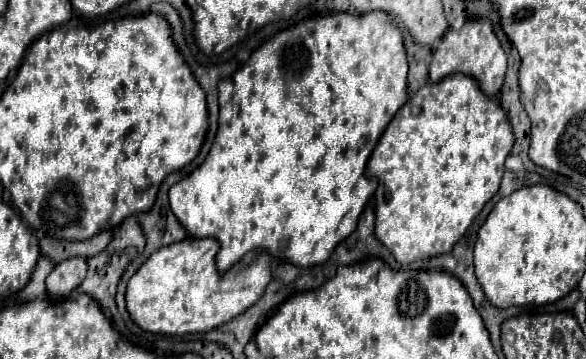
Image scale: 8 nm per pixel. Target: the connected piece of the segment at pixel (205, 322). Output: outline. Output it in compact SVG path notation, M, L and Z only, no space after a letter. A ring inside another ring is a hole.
M211 237L205 239L183 239L179 243L173 243L171 247L161 247L159 251L151 253L149 259L135 271L135 275L127 283L125 301L127 311L131 315L131 321L139 325L145 331L151 333L163 333L163 335L185 335L185 333L205 333L211 331L239 313L247 311L265 291L269 279L271 279L271 255L265 251L251 251L247 257L243 257L241 263L237 263L233 269L229 269L225 275L221 275L215 267L215 255L219 251L219 243Z

